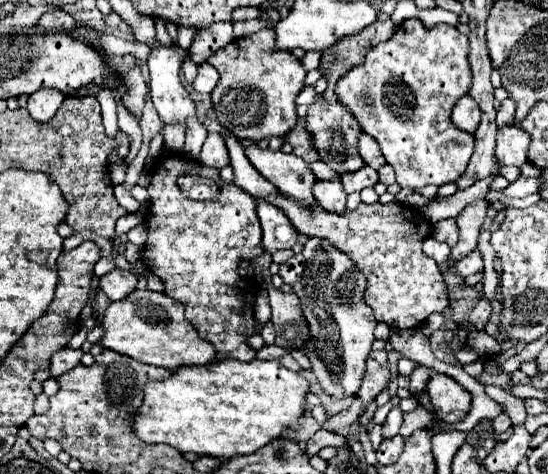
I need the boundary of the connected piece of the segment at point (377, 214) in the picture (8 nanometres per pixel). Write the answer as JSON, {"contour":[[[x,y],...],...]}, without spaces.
{"contour":[[[223,134],[223,140],[231,156],[235,176],[233,182],[239,188],[259,200],[267,200],[273,206],[281,208],[301,234],[325,238],[353,258],[355,266],[367,278],[365,302],[373,308],[379,322],[385,322],[391,328],[415,328],[421,326],[429,314],[447,310],[449,298],[443,274],[437,262],[433,262],[433,258],[427,258],[421,252],[421,244],[431,234],[431,226],[419,210],[415,210],[413,214],[411,208],[399,202],[387,206],[379,202],[361,202],[357,210],[347,210],[343,216],[331,214],[323,208],[305,208],[297,202],[289,202],[271,182],[265,182],[265,178],[261,178],[261,174],[253,170],[253,164],[249,162],[249,158],[245,158],[241,142],[233,134]]]}

